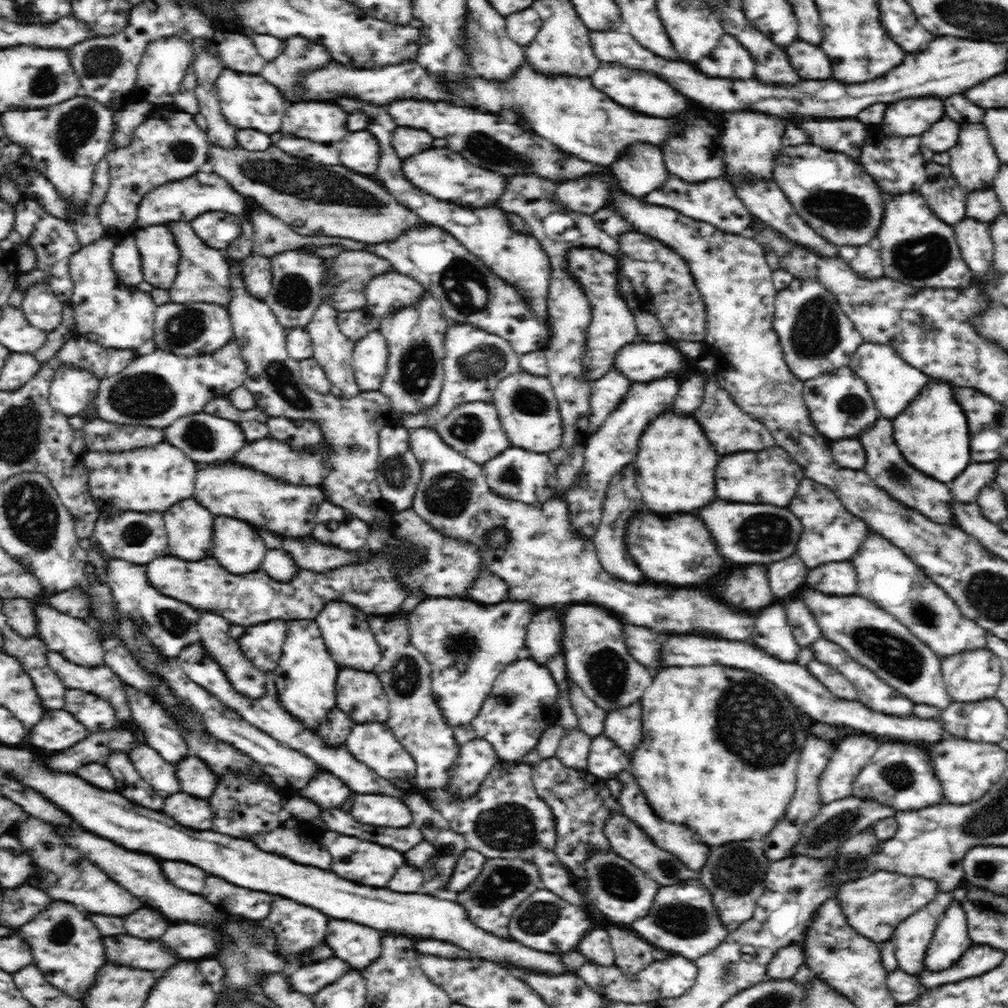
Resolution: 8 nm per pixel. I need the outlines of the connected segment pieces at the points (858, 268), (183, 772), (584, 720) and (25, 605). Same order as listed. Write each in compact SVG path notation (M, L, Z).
M866 245L860 247L844 246L839 248L838 256L845 260L857 277L868 279L885 277L881 252L878 250L872 250Z
M195 755L185 757L175 765L176 774L182 786L181 792L192 794L198 798L206 798L214 794L218 777L201 759Z
M569 681L569 698L572 703L573 712L578 718L579 728L592 738L604 735L604 721L606 711L590 700L583 693L579 685Z
M6 598L3 599L2 608L13 631L25 639L37 636L37 618L33 611L34 600Z

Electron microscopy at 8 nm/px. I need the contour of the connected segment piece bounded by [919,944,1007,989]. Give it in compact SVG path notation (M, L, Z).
M973 944L970 950L962 956L962 960L958 960L954 966L940 972L924 970L919 979L928 989L932 986L936 988L936 986L942 986L942 984L948 984L948 982L956 982L956 980L962 980L962 978L980 976L980 974L1000 966L1006 954L1006 951L988 944Z

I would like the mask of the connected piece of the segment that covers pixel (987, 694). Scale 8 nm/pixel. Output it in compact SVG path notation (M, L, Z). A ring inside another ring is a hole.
M986 648L948 656L942 664L944 684L956 703L972 703L994 698L1000 686L1000 660Z

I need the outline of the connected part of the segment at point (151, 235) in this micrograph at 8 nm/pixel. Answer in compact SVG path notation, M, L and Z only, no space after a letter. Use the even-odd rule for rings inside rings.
M167 224L134 229L138 250L142 254L144 281L154 288L169 290L178 274L182 253L176 245L172 229Z

